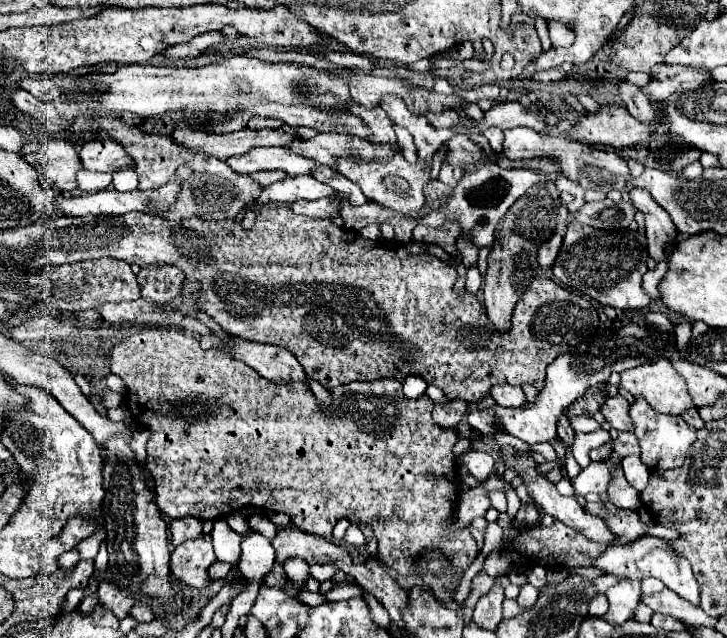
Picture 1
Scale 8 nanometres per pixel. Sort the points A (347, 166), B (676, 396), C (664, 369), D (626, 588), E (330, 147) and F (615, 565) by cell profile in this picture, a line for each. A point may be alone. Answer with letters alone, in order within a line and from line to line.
A
B C
D
E
F

